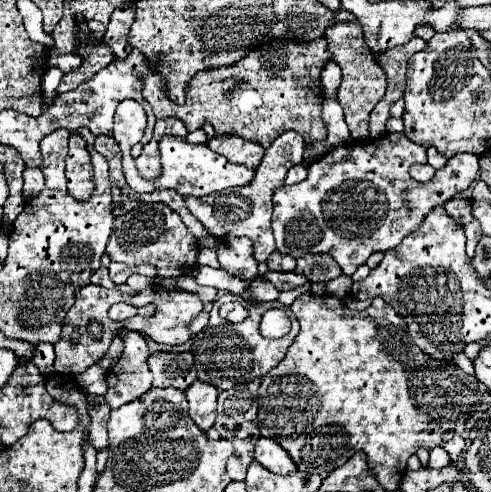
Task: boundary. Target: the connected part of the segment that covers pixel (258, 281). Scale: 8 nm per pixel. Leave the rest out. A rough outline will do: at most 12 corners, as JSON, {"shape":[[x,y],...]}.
{"shape":[[262,276],[248,282],[248,294],[260,302],[278,298],[278,290]]}

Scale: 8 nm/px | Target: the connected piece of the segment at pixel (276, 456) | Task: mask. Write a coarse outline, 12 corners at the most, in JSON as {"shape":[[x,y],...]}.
{"shape":[[260,438],[254,458],[274,474],[292,474],[296,464],[274,440]]}

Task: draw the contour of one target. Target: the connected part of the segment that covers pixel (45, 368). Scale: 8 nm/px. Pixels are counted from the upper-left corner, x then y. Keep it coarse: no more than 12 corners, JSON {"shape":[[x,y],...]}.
{"shape":[[38,342],[30,358],[48,376],[54,372],[52,344]]}

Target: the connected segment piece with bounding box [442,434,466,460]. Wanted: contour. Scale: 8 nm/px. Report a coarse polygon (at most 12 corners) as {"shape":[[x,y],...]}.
{"shape":[[456,434],[442,448],[456,460],[466,448],[466,440]]}

